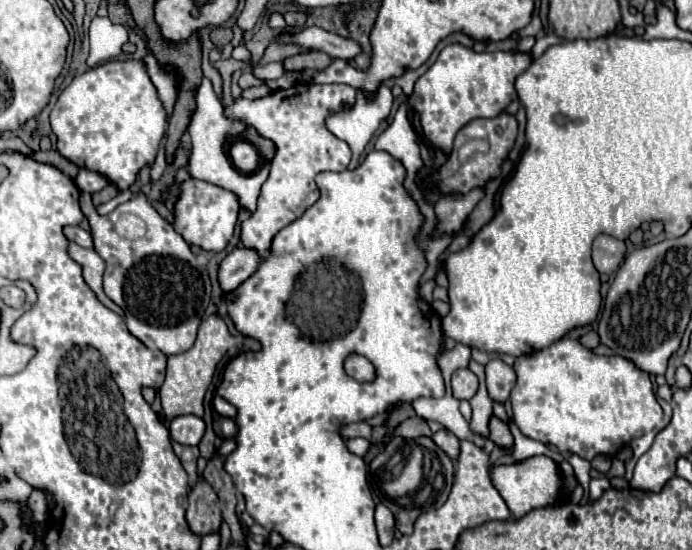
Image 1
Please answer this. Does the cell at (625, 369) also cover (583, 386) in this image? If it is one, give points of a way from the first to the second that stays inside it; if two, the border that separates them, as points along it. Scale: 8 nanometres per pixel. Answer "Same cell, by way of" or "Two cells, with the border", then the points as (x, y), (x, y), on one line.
Same cell, by way of (613, 372)

